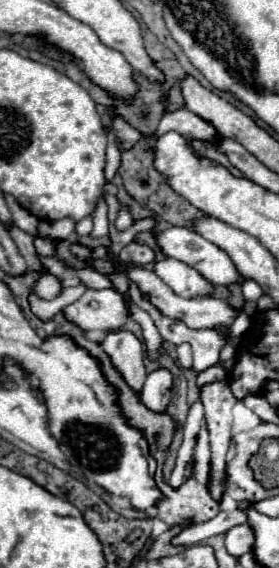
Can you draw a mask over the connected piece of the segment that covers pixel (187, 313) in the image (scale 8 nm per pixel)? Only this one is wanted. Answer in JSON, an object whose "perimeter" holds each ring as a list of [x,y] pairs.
{"perimeter":[[[137,266],[133,270],[127,270],[127,274],[129,274],[129,280],[135,282],[141,288],[143,294],[149,294],[151,304],[155,304],[165,316],[175,318],[175,320],[183,320],[189,328],[231,328],[231,324],[239,316],[239,310],[229,306],[225,300],[219,300],[219,298],[213,298],[213,296],[185,300],[185,298],[173,294],[173,290],[169,290],[169,286],[165,282],[161,282],[161,278],[149,268]]]}

